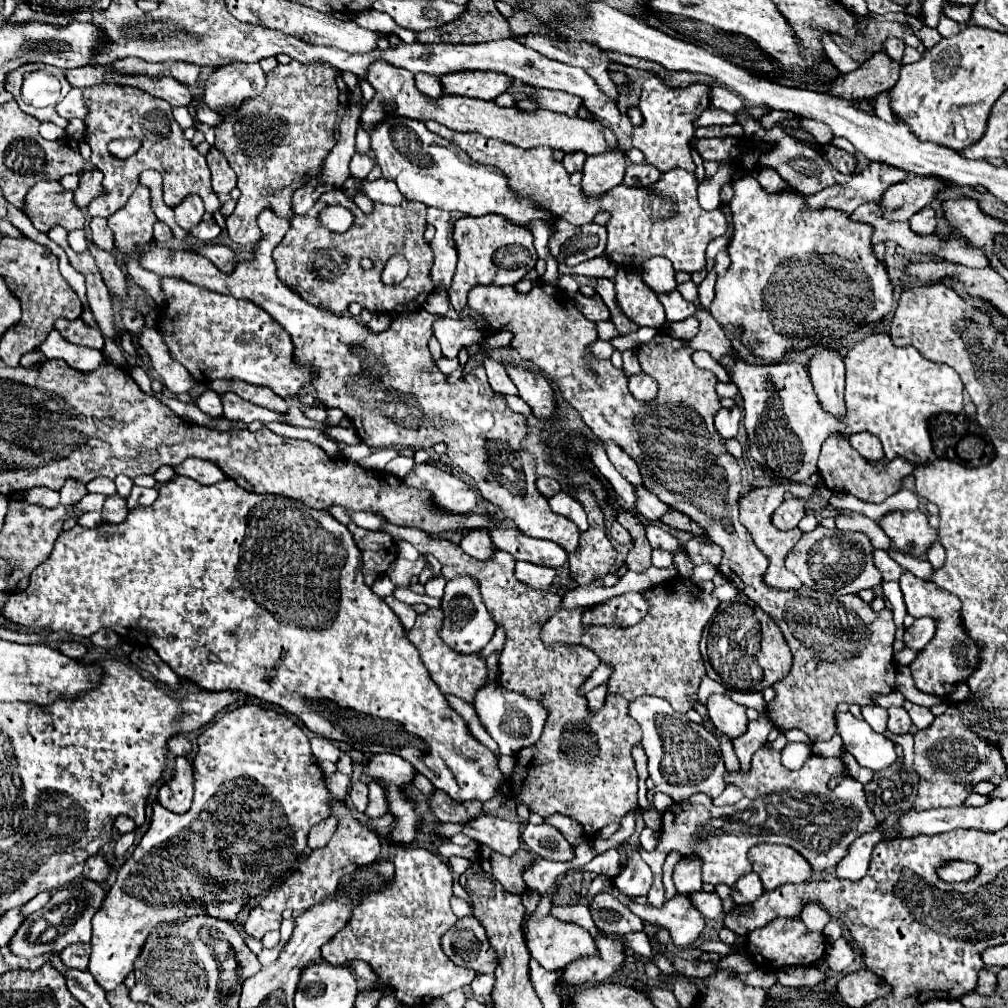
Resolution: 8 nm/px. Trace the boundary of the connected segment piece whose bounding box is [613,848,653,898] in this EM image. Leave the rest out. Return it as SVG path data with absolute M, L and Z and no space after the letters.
M629 848L629 864L613 882L621 894L625 894L627 898L637 898L647 896L649 886L653 882L653 874L641 860L641 856L633 848Z

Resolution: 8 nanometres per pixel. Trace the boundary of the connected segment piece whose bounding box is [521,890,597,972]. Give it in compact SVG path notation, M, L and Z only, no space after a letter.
M527 890L523 896L523 904L527 908L527 916L525 916L525 940L527 940L527 948L529 954L549 972L561 972L565 968L565 964L579 960L579 956L595 956L597 954L597 946L593 944L593 938L587 930L583 930L577 924L571 922L559 922L551 916L545 916L537 922L531 922L529 916L533 914L533 910L537 908L537 900L539 894L535 890Z

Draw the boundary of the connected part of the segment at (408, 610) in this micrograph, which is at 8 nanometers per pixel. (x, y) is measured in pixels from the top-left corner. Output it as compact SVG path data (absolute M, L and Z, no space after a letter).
M387 596L387 598L385 598L385 602L387 602L387 604L389 604L389 608L399 616L399 620L401 620L401 624L403 624L403 628L405 628L405 630L413 628L417 614L415 614L415 610L413 610L409 604L399 602L395 596Z

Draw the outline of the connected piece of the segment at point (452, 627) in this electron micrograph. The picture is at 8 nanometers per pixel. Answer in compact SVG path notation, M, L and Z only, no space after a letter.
M457 576L447 582L445 596L441 600L441 612L445 616L443 626L441 626L441 640L445 640L445 644L449 644L449 648L453 648L457 652L483 650L497 628L481 600L481 592L479 592L477 584L469 576Z

